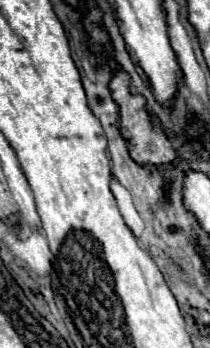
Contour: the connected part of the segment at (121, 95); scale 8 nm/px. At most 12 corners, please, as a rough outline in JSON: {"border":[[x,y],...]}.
{"border":[[119,71],[111,93],[137,163],[171,163],[179,151],[153,125],[145,99]]}

